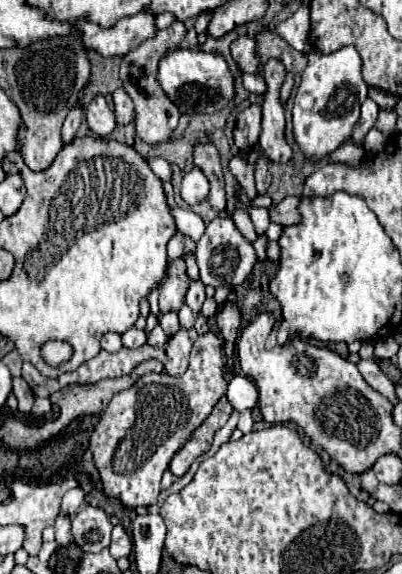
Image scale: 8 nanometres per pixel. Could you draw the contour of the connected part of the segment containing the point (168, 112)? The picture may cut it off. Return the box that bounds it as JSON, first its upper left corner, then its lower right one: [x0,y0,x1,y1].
[120,21,186,143]

